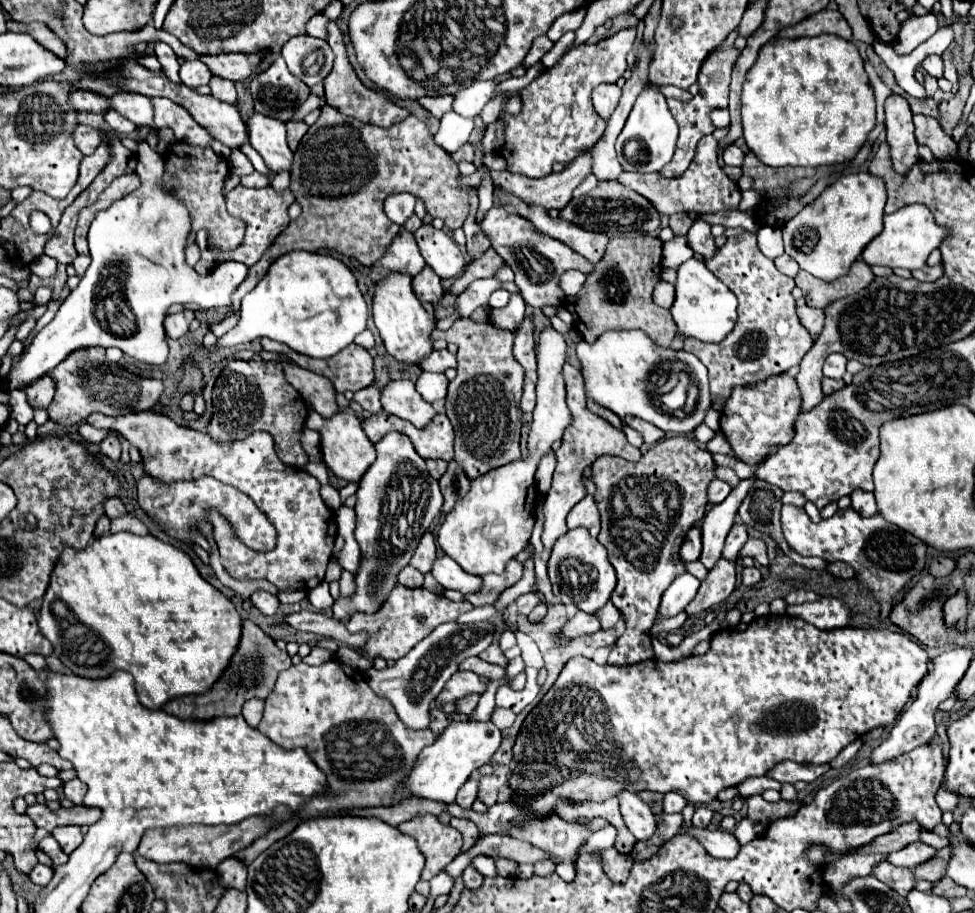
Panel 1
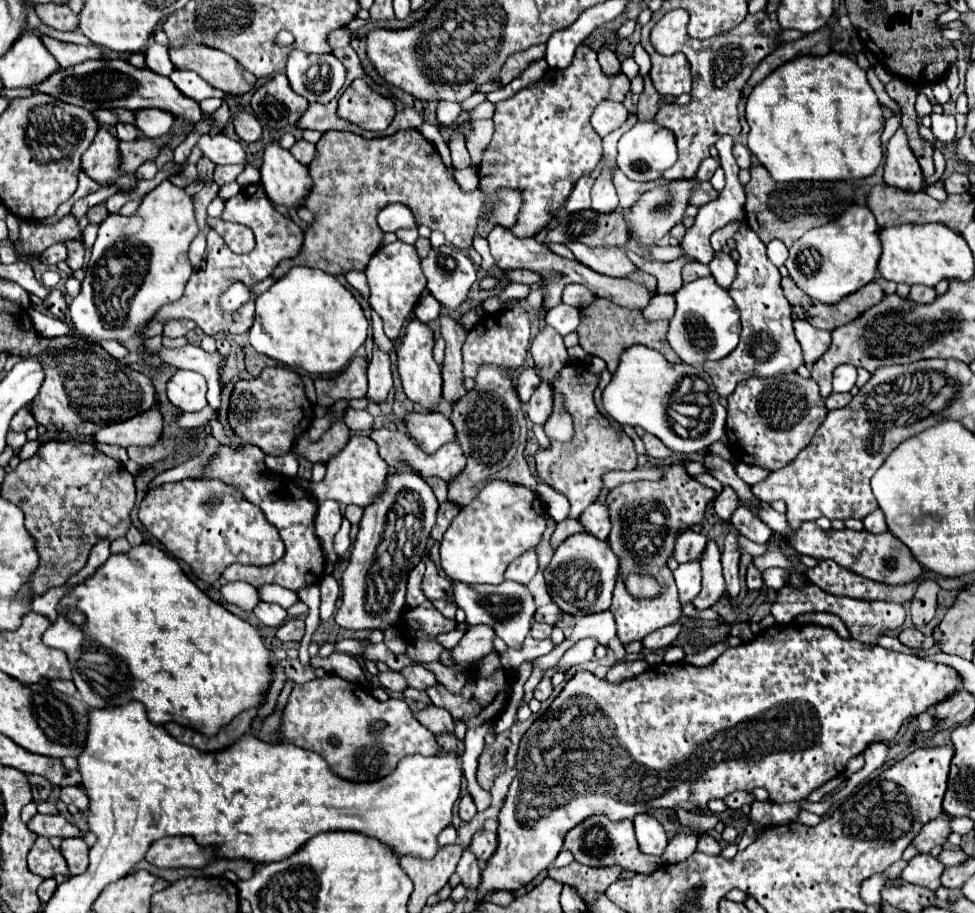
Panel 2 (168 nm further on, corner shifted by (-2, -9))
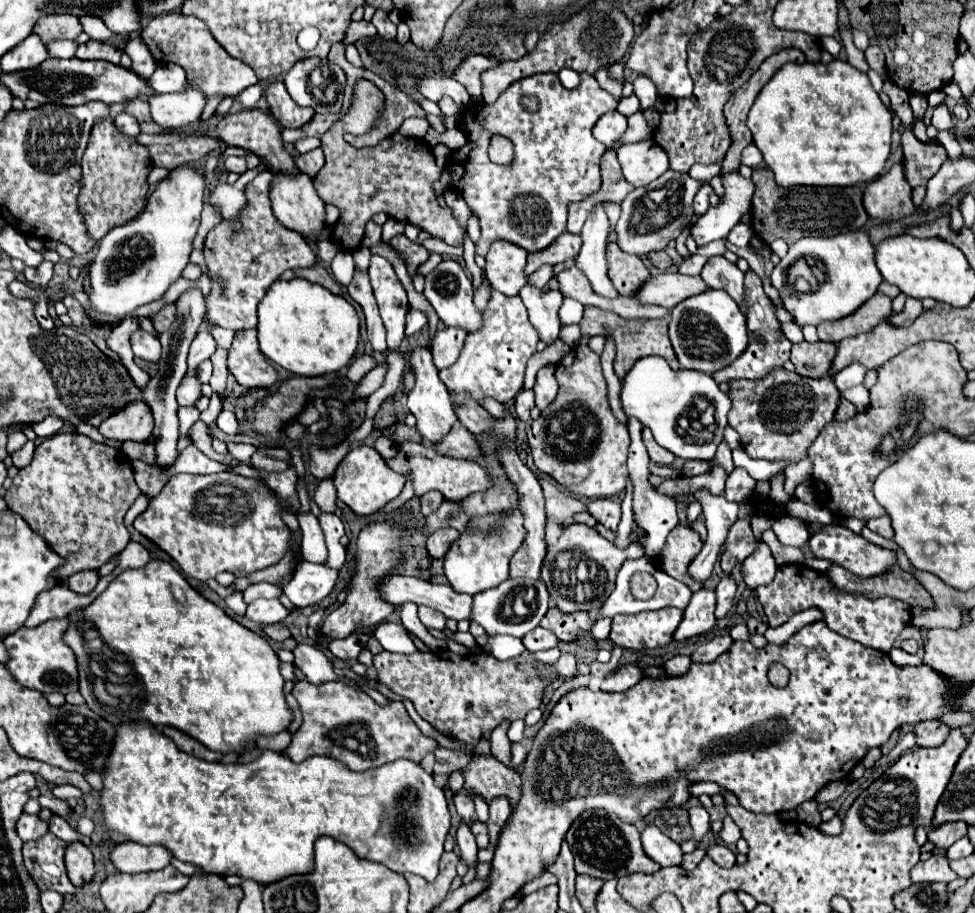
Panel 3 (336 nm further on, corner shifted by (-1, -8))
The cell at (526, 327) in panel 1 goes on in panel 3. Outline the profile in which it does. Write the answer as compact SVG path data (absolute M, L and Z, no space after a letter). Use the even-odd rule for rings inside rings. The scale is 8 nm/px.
M522 390L518 396L516 396L516 416L524 422L530 420L530 410L534 408L534 392L532 390Z

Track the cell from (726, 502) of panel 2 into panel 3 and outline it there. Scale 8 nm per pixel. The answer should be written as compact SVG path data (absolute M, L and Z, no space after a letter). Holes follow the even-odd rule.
M734 468L734 472L726 480L724 498L728 498L728 502L742 502L748 494L752 494L754 484L756 484L756 480L752 480L746 470Z

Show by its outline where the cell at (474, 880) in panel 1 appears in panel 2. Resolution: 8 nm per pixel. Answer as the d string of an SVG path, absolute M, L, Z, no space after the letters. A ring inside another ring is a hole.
M469 849L463 851L463 857L457 865L457 873L461 875L461 883L467 885L467 889L471 889L471 891L477 889L477 883L481 881L481 877L479 877L481 869L477 865L477 857Z

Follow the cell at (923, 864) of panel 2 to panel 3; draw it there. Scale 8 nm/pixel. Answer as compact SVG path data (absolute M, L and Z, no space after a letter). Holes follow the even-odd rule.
M932 854L928 860L920 860L912 872L913 883L950 882L956 874L948 866L948 858L942 854Z

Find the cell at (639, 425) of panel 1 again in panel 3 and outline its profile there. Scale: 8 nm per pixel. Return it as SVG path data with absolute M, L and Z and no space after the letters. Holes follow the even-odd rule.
M642 428L642 440L644 440L644 446L646 446L650 458L652 458L656 464L660 464L660 466L670 466L670 464L672 464L674 454L668 452L666 448L658 446L656 440L654 440L654 436L652 436L652 432L650 432L648 428Z

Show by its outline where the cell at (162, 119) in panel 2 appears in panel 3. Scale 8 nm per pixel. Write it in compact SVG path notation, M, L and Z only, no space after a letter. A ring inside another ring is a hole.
M192 84L180 94L158 94L150 98L152 120L164 130L176 130L186 124L198 122L206 106L206 96Z

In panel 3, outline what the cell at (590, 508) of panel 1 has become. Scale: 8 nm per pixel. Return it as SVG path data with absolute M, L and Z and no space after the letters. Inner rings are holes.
M594 498L588 502L588 512L596 518L596 522L600 522L602 526L606 526L608 530L616 530L618 522L620 522L620 502L612 500L612 498Z

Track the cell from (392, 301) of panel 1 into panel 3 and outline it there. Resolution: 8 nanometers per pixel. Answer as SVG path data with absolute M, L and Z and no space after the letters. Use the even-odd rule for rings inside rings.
M416 346L416 348L410 352L410 366L412 366L412 370L414 370L416 384L414 384L414 388L408 392L408 408L410 408L410 412L416 416L416 428L418 428L418 432L422 434L422 438L424 438L426 442L438 442L438 440L454 426L454 422L456 422L454 406L452 406L448 388L446 388L444 382L438 378L438 368L434 366L432 354L430 354L428 348Z

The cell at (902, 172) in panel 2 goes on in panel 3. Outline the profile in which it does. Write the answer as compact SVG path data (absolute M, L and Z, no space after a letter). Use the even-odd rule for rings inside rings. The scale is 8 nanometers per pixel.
M900 162L866 186L864 208L878 220L898 220L914 212L912 188L904 178L904 166Z

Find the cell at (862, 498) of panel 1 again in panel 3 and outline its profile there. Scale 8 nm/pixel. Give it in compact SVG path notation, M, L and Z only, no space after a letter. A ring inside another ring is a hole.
M888 516L874 518L874 520L870 520L866 526L868 526L872 532L876 532L876 534L888 538L888 540L894 538L894 530L892 530L892 526L890 526L890 518L888 518Z

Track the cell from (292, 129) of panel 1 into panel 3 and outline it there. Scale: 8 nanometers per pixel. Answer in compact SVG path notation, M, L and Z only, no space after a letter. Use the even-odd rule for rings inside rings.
M316 148L312 152L306 152L306 154L300 154L294 158L296 162L296 168L306 172L308 176L316 176L316 172L324 166L324 152L322 148Z

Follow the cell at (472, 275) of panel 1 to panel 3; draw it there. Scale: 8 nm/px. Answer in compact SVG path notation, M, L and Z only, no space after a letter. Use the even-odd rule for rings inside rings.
M572 232L560 234L560 238L556 238L556 242L552 242L552 246L548 246L548 248L544 248L540 252L528 254L528 264L524 268L524 274L530 276L532 272L536 272L544 264L554 266L558 262L572 260L578 254L580 244L582 244L580 234L572 234Z

